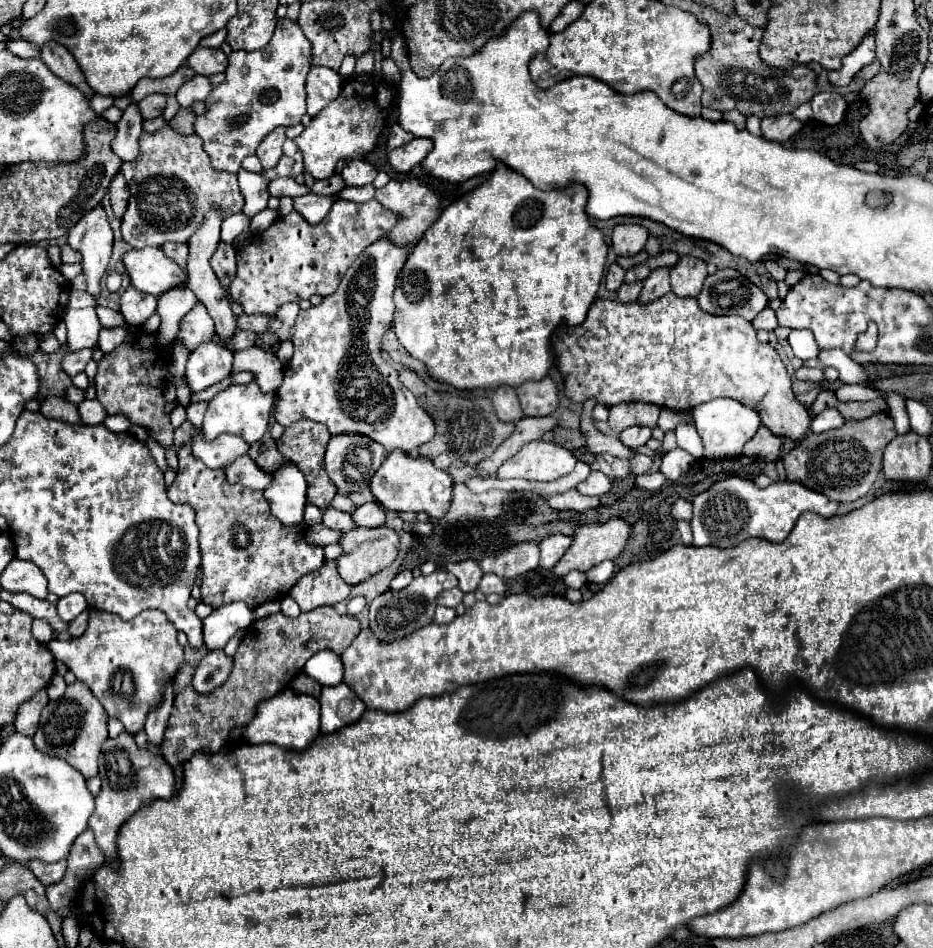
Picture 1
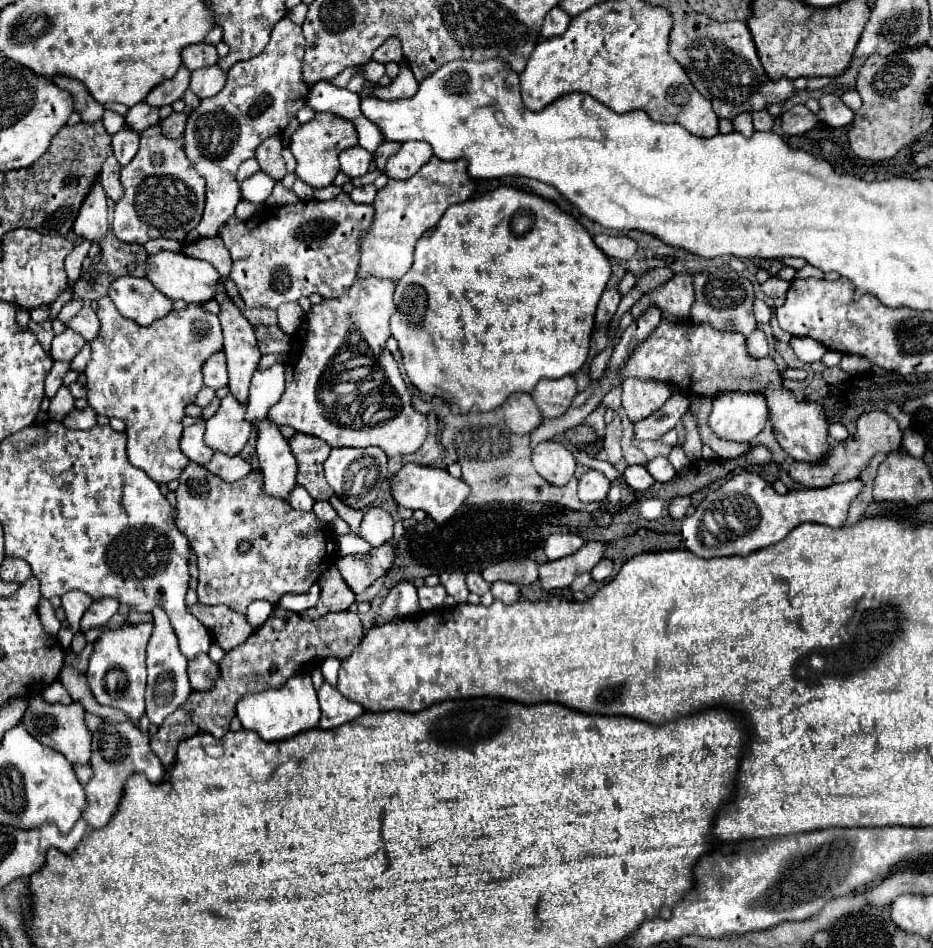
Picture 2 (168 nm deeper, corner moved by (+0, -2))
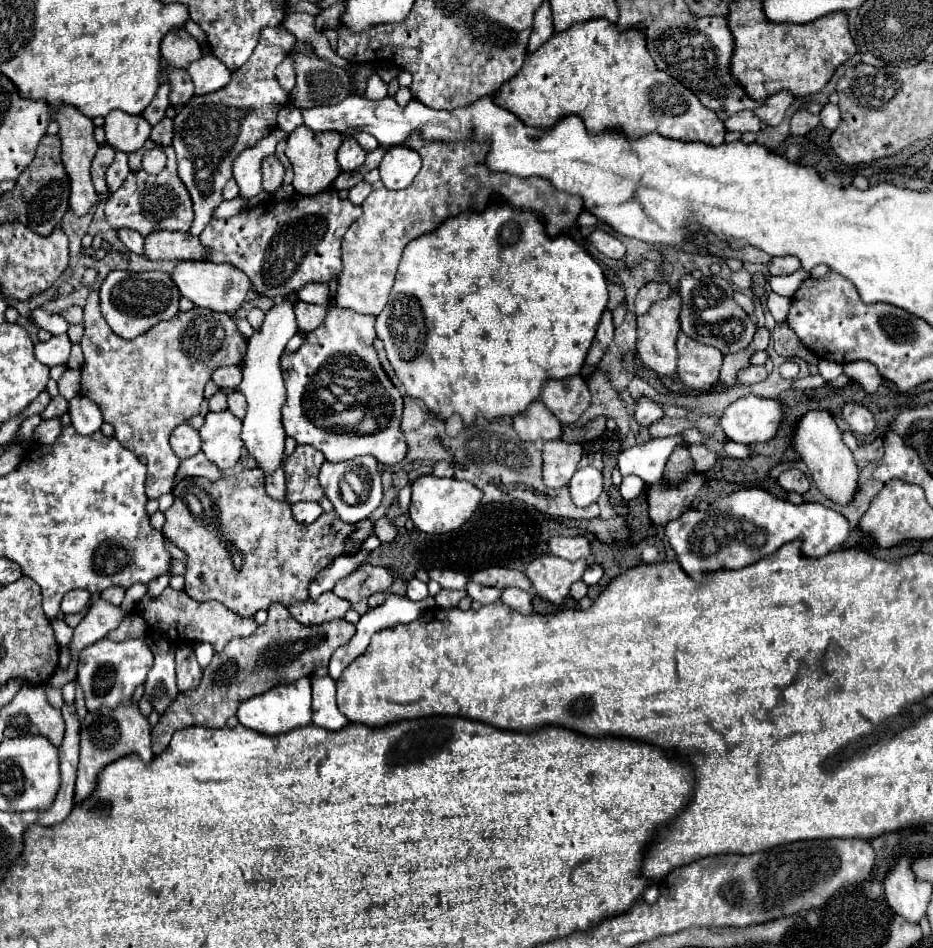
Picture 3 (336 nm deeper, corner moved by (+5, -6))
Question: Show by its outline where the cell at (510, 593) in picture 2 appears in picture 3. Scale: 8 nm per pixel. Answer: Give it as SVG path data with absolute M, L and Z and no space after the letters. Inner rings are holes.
M505 588L501 594L501 602L519 610L521 614L531 614L533 612L533 594L525 592L525 590L517 590L517 588Z

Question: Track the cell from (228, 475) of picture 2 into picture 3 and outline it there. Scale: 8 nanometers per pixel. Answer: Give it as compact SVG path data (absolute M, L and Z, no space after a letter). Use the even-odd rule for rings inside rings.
M199 452L193 458L181 460L179 470L177 470L175 484L179 484L179 480L183 480L183 478L195 478L195 476L203 476L203 478L209 478L209 480L217 480L217 478L221 478L221 470L217 466L213 466L213 462L209 462L205 458L205 454Z

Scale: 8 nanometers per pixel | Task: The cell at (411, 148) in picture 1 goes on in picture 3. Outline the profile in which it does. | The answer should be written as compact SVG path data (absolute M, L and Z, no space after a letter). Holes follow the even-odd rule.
M391 146L381 164L381 180L389 190L403 190L407 188L421 168L421 156L405 146Z

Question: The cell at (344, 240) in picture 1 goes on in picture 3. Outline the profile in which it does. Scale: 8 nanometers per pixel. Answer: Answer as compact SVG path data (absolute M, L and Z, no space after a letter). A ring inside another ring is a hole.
M327 190L317 196L309 198L287 198L281 202L267 200L257 204L255 208L247 208L237 216L231 216L227 220L213 218L209 226L199 234L201 244L205 246L205 260L209 262L229 262L243 270L257 294L271 296L275 300L285 298L287 294L293 294L301 290L307 282L325 282L329 284L331 276L337 276L341 272L341 240L347 228L361 216L361 206L353 206L349 200L341 200L335 192Z

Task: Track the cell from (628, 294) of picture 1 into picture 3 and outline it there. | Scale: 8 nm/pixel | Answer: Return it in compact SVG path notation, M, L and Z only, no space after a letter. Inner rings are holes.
M675 290L669 298L655 302L647 314L637 318L637 352L643 360L643 364L661 376L671 376L677 372L675 342L677 342L677 334L679 334L679 310L681 310L681 300Z

